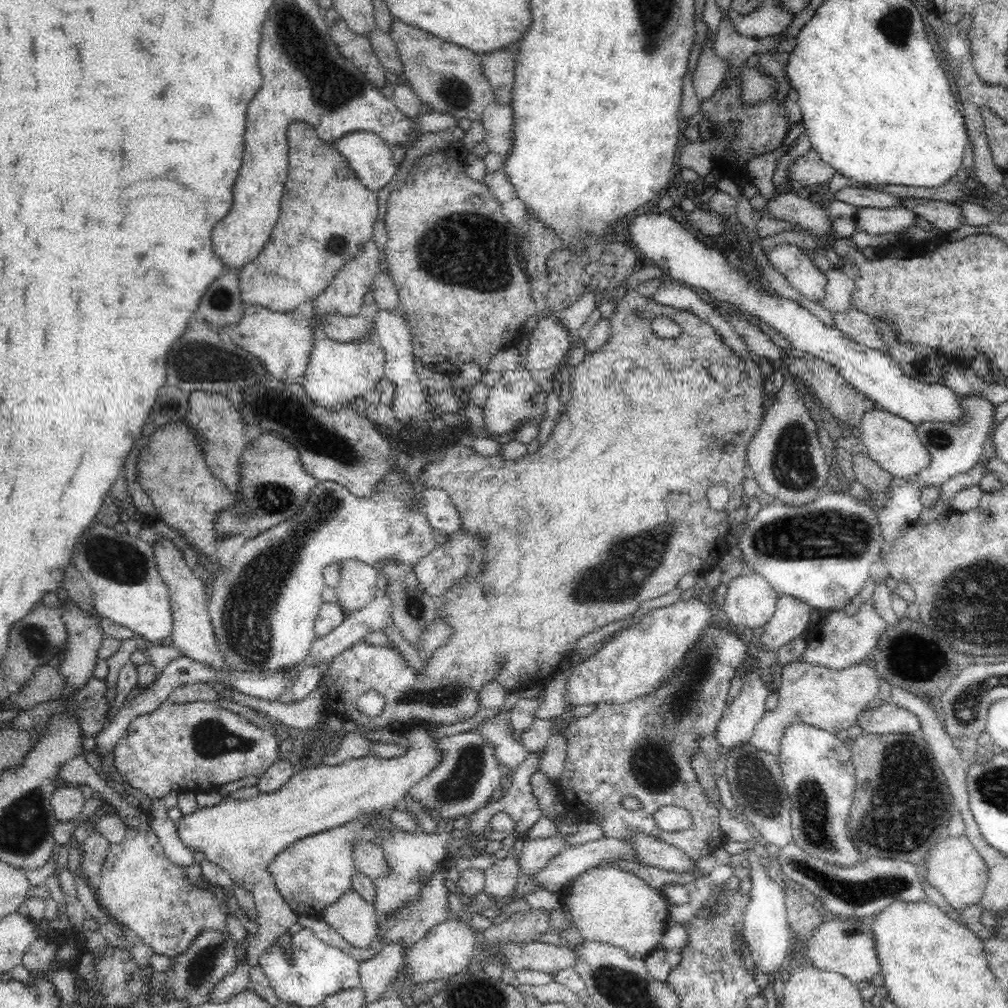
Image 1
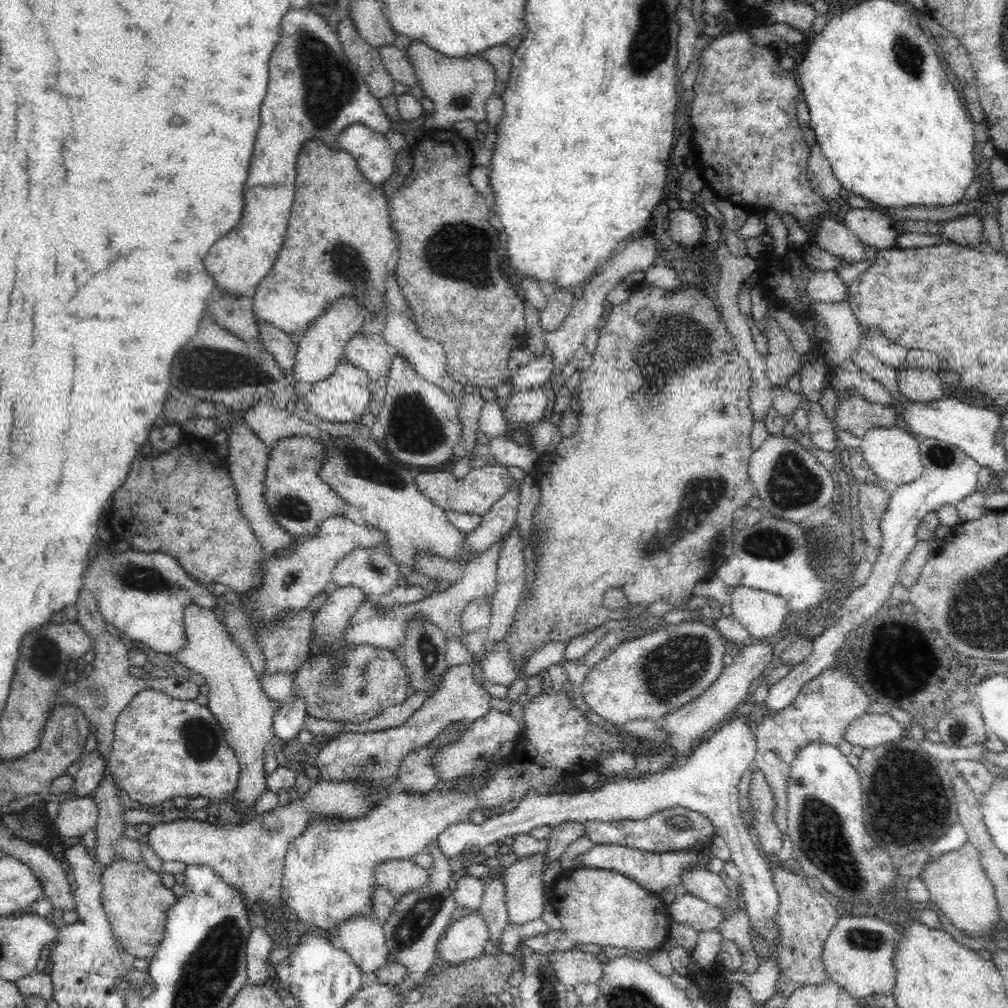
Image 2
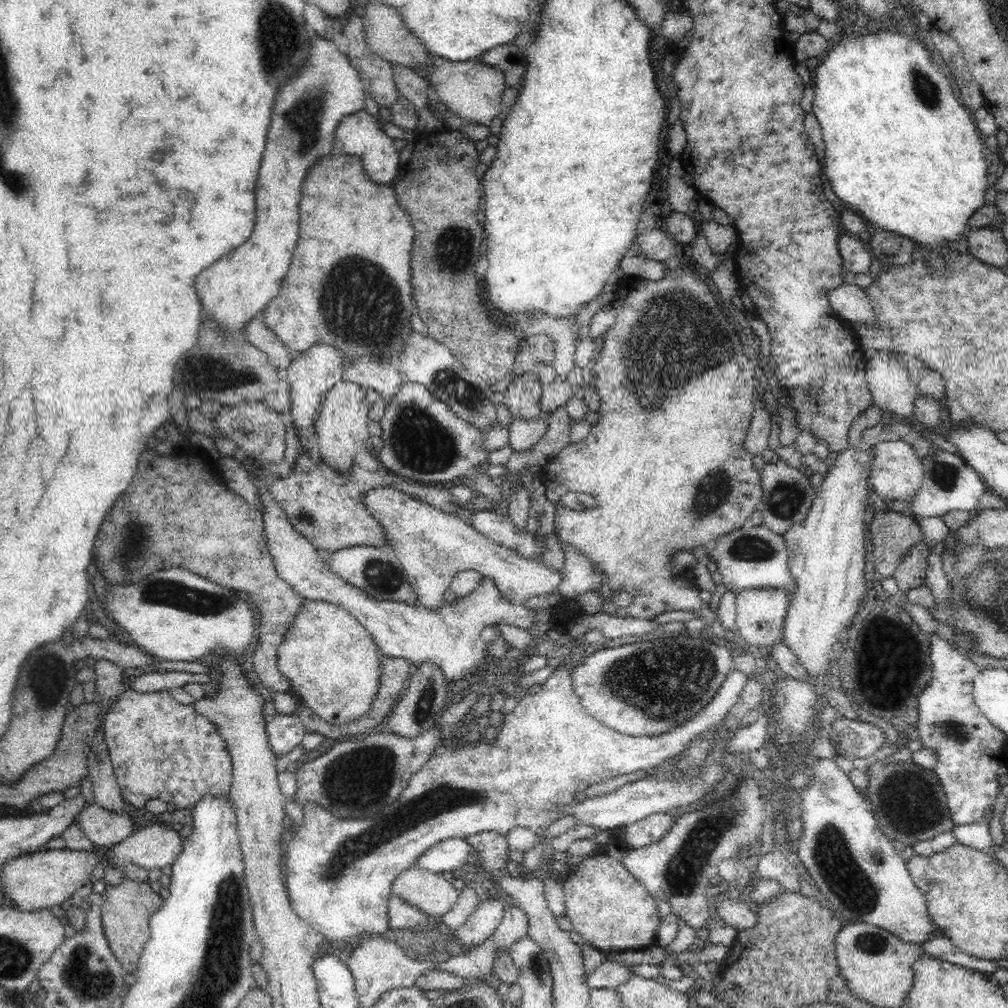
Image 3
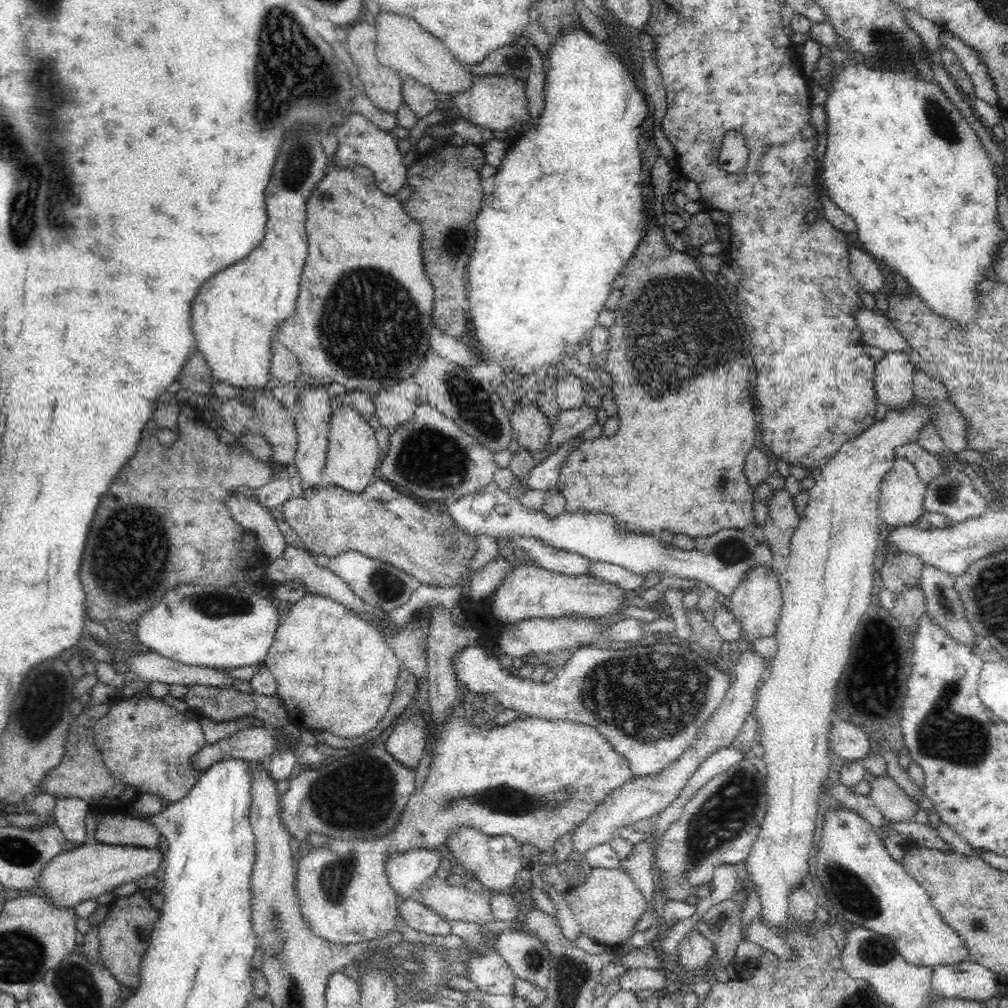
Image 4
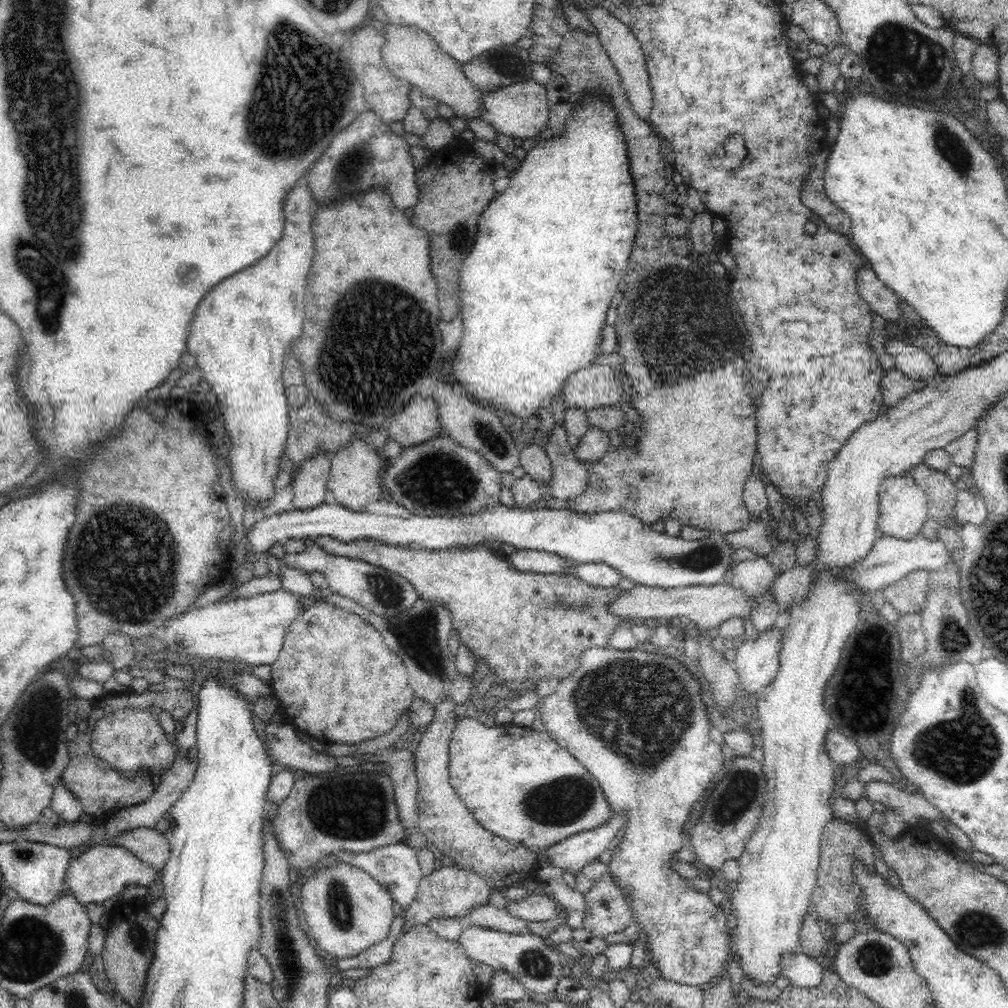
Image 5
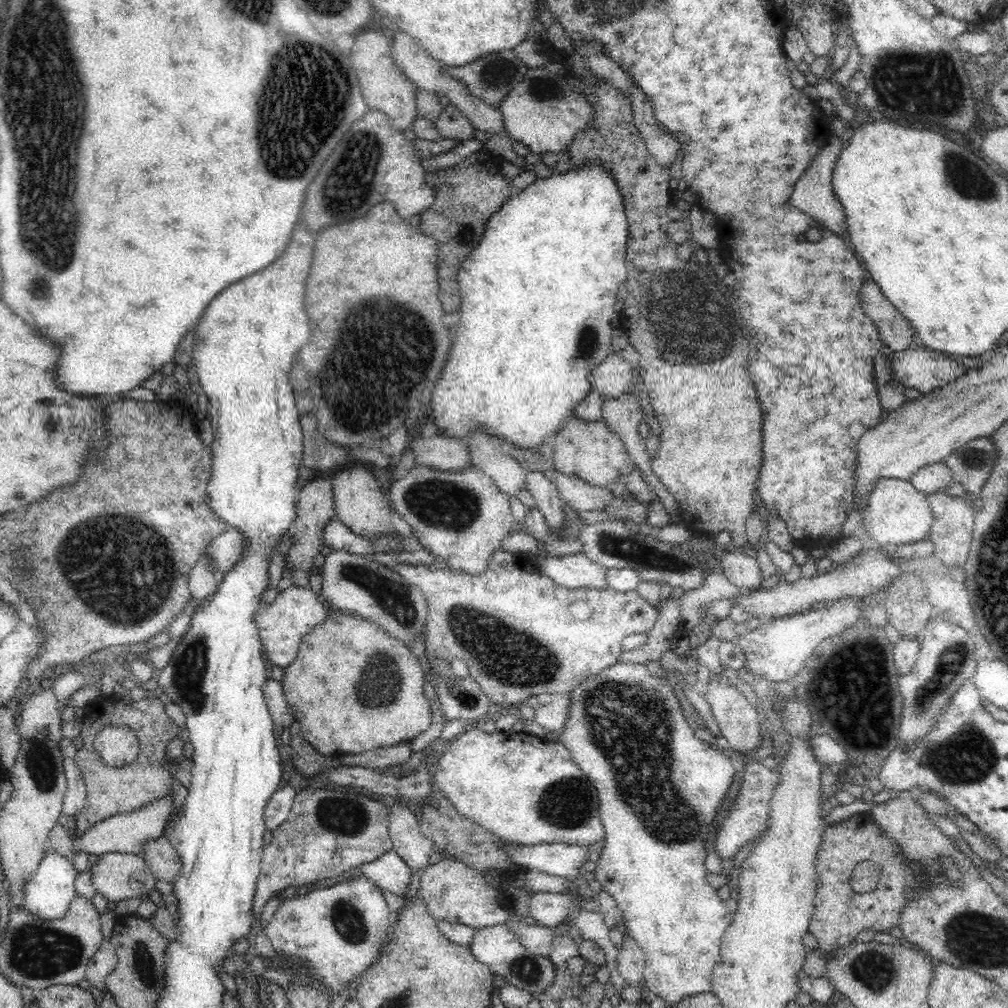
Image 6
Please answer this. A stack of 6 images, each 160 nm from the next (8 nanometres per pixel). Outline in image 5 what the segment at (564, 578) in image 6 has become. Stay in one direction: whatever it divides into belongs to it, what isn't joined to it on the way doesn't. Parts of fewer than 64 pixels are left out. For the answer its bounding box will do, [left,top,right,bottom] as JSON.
[510,549,580,576]

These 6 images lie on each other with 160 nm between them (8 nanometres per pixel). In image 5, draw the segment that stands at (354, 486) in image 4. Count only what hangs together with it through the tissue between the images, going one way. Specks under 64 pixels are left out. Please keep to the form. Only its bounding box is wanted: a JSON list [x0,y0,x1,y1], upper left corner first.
[327,439,383,514]

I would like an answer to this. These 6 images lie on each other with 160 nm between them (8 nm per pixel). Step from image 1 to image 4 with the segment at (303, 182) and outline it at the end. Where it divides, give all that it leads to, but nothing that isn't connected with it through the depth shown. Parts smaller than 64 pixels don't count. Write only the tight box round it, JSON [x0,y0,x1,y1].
[276,166,436,395]

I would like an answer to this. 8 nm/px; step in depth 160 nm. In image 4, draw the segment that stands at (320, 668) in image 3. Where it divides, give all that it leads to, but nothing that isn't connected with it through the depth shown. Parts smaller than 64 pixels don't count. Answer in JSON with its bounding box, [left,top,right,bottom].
[264,595,401,739]

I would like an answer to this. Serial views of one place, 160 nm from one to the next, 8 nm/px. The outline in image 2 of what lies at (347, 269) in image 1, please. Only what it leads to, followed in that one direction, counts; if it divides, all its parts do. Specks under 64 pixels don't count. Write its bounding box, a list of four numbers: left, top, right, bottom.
[292,297,364,388]

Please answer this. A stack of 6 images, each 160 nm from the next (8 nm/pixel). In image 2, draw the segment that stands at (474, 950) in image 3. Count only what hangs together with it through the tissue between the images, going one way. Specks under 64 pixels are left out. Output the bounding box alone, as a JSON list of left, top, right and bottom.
[503,853,544,925]

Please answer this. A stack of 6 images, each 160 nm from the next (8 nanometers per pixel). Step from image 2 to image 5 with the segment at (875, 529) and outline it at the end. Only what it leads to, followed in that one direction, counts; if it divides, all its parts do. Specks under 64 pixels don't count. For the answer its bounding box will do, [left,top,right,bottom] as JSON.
[882,571,929,616]

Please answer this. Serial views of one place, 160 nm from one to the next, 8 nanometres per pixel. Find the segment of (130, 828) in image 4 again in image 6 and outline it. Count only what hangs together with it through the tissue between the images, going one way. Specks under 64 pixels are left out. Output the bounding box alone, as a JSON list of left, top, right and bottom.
[141,837,182,883]

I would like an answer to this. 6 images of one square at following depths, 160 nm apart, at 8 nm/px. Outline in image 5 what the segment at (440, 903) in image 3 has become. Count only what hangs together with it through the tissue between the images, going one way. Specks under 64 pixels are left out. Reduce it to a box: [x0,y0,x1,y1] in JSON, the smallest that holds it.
[469,905,536,935]

